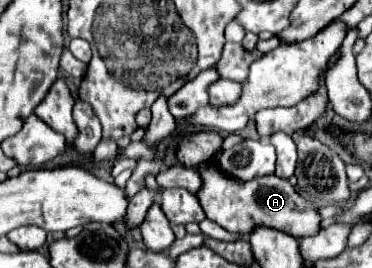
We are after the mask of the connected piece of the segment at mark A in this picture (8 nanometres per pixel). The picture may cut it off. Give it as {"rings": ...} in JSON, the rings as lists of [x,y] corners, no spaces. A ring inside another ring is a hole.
{"rings":[[[215,161],[203,163],[199,171],[203,177],[203,187],[197,193],[197,197],[201,199],[201,207],[211,221],[221,225],[229,233],[249,235],[257,227],[269,227],[283,231],[295,239],[303,239],[317,235],[321,229],[321,217],[317,205],[305,201],[287,179],[281,179],[277,175],[265,175],[261,179],[251,179],[245,185],[237,183],[237,179],[221,175]]]}

